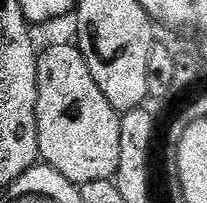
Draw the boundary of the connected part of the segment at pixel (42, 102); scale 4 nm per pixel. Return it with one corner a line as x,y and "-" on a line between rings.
75,44
52,45
36,58
36,126
43,164
50,166
73,185
94,183
94,179
113,180
118,171
122,135
121,114
98,91
94,75

